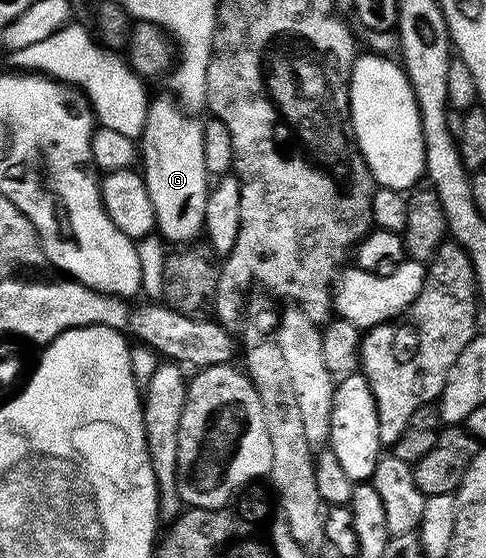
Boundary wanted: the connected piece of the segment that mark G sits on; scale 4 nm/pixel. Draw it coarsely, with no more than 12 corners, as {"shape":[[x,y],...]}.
{"shape":[[174,96],[147,107],[137,149],[155,227],[204,232],[203,121]]}

